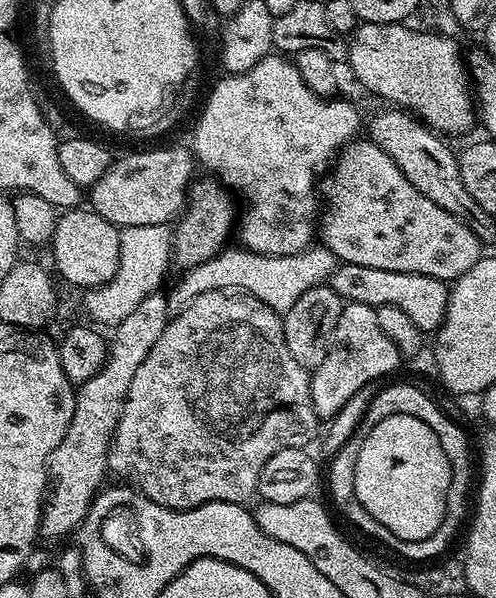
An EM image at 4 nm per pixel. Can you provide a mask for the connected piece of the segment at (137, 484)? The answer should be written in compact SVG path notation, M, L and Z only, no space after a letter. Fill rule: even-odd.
M233 289L200 292L182 308L179 314L177 311L171 317L163 334L160 335L160 340L156 340L152 352L144 356L144 364L140 364L140 368L136 368L136 376L132 376L132 388L128 388L128 400L124 404L120 424L110 445L109 469L113 473L115 470L126 481L123 483L129 484L137 493L164 508L191 510L209 502L249 503L249 498L253 499L257 495L260 472L264 472L264 464L268 464L268 460L272 460L272 456L276 456L276 452L284 448L300 450L309 447L309 442L313 440L314 433L318 430L320 419L312 408L310 395L311 371L296 364L296 360L292 360L292 352L288 352L288 344L284 340L283 315L254 295Z

